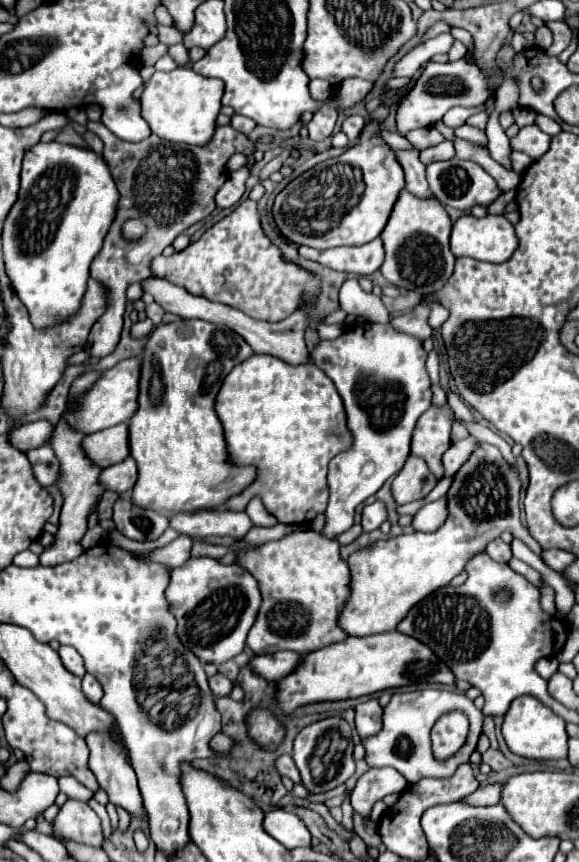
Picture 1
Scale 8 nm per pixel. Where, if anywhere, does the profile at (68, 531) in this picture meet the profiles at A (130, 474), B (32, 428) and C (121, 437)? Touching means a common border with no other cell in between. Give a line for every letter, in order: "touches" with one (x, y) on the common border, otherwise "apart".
A: touches (100, 481)
B: touches (52, 433)
C: touches (88, 455)

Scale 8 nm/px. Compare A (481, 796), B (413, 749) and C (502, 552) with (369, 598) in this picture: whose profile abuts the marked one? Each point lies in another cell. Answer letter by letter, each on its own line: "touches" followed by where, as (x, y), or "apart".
A: apart
B: apart
C: touches (490, 541)

